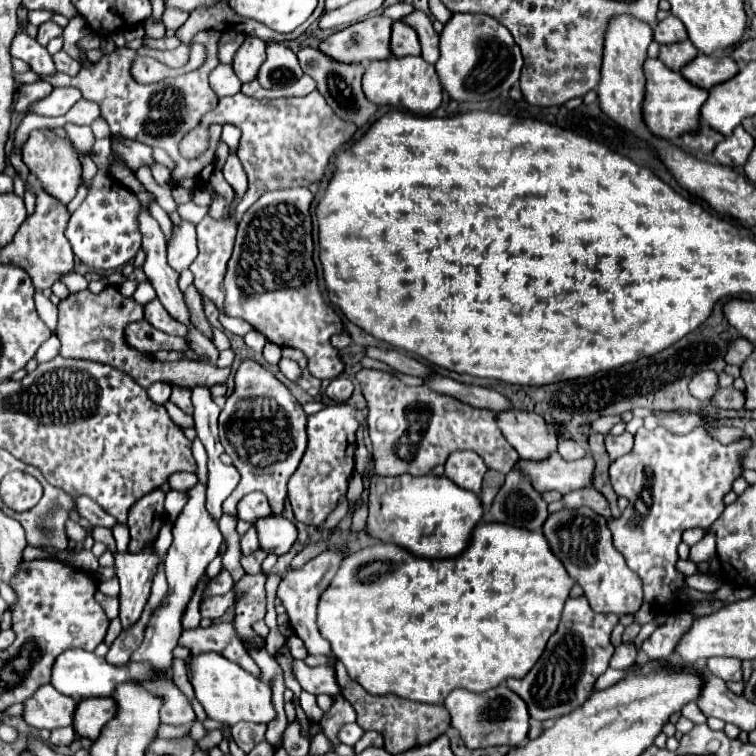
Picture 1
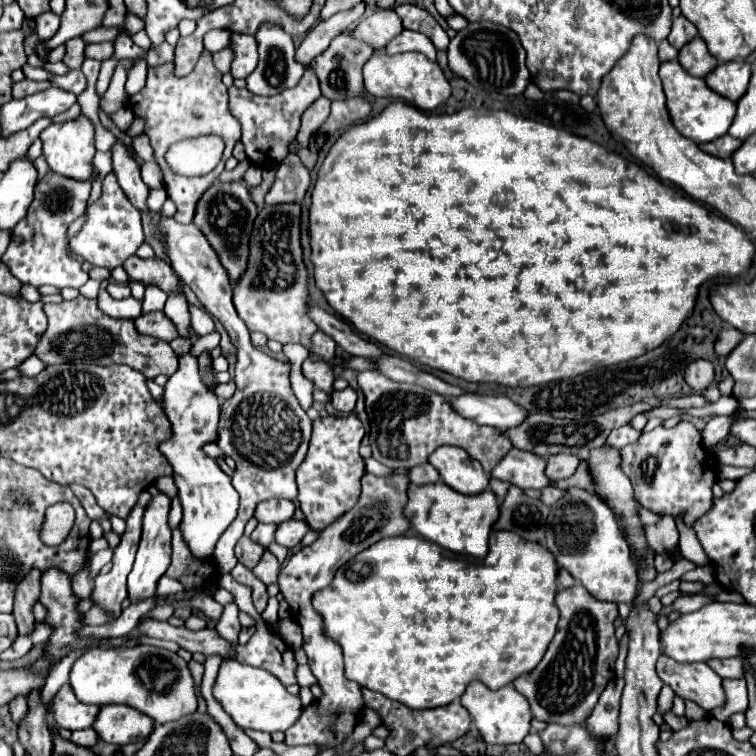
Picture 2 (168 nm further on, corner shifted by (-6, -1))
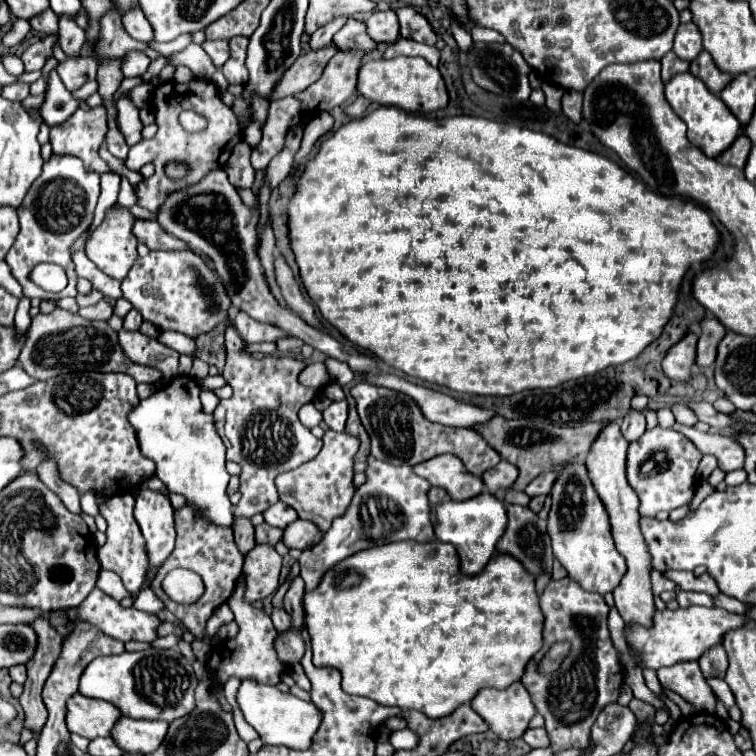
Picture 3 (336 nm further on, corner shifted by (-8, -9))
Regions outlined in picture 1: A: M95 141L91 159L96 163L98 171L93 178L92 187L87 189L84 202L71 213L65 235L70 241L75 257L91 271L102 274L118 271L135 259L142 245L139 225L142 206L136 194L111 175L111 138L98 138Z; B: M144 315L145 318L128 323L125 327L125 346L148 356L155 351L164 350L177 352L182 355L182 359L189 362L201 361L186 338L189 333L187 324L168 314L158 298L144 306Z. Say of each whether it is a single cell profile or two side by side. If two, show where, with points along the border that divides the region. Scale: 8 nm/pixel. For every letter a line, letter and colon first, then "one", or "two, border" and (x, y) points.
A: one
B: two, border (145, 317), (153, 326), (169, 334), (185, 337)

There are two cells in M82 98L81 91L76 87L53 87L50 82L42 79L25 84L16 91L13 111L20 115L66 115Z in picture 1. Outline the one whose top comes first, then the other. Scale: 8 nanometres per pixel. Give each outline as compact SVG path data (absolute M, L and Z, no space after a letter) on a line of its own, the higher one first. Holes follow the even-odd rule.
M41 80L29 83L16 91L16 100L13 102L13 111L20 115L27 115L32 104L51 95L53 87L50 82Z
M55 87L51 95L32 104L29 112L48 117L66 115L82 98L76 87Z

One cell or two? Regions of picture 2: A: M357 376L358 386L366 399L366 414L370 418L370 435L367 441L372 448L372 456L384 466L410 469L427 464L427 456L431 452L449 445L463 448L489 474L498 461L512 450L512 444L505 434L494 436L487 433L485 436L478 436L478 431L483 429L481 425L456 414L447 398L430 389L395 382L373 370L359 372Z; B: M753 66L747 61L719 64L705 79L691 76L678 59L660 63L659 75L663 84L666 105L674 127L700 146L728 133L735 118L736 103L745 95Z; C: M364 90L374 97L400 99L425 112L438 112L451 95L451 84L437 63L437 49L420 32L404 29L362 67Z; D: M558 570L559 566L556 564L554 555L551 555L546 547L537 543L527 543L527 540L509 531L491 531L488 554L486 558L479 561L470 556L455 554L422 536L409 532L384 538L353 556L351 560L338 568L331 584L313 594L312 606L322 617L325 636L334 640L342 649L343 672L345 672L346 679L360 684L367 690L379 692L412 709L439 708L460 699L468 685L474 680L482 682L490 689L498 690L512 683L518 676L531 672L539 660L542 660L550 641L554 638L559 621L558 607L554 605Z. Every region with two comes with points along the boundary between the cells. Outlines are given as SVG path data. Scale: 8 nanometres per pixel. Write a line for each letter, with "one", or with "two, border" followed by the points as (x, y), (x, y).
A: one
B: two, border (705, 79), (705, 82), (712, 89), (735, 103)
C: two, border (384, 49), (388, 54), (419, 51), (431, 60), (436, 61)
D: one

